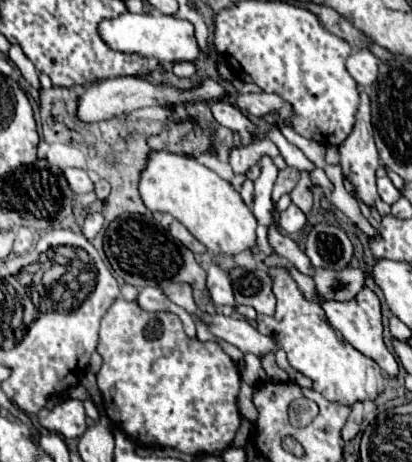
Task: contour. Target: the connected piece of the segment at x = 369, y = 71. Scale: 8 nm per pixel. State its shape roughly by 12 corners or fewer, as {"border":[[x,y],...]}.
{"border":[[367,48],[347,58],[347,72],[361,86],[375,82],[379,60]]}

